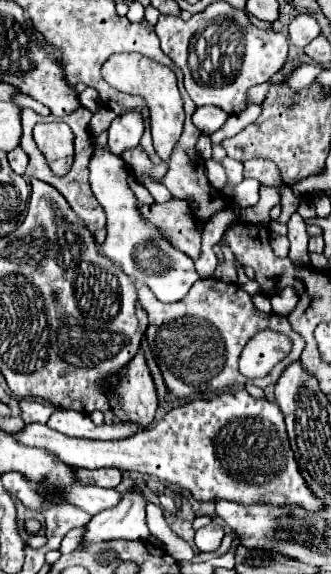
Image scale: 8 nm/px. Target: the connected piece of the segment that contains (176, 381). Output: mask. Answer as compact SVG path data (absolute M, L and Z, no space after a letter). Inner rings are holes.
M216 278L198 280L186 298L174 304L160 302L148 286L138 288L138 300L142 302L144 310L148 312L148 344L152 352L156 354L158 366L164 374L166 386L172 394L178 398L190 396L194 390L224 390L232 384L244 384L252 382L260 388L266 388L268 384L274 384L278 380L278 374L294 362L294 358L300 358L300 352L304 350L304 342L294 330L290 330L290 322L286 318L278 318L274 314L266 316L252 304L250 296L236 284L226 284ZM260 330L274 330L280 334L288 334L292 342L292 350L286 358L282 358L264 378L248 380L238 372L238 358L244 350L244 346L250 342L250 338Z

